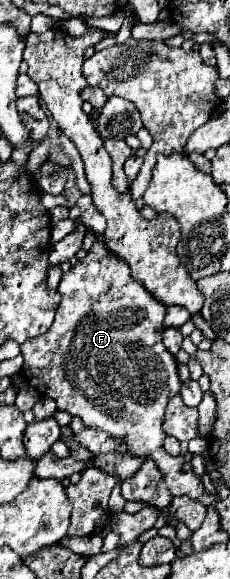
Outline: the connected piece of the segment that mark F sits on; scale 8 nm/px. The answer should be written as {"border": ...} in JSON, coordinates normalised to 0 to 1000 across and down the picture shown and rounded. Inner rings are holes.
{"border":[[[413,416],[361,451],[335,451],[257,489],[265,527],[239,544],[230,561],[178,582],[126,585],[91,596],[100,606],[100,648],[135,668],[161,672],[178,686],[230,689],[257,710],[291,710],[317,720],[352,720],[378,737],[465,744],[517,758],[535,769],[509,779],[587,779],[604,789],[674,793],[683,807],[709,810],[717,834],[743,855],[813,855],[857,862],[891,845],[874,827],[804,813],[796,789],[743,789],[709,779],[709,710],[726,693],[778,679],[787,655],[770,644],[770,620],[709,599],[709,551],[726,530],[683,520],[613,485],[570,478],[561,458],[474,434],[448,416]]]}

